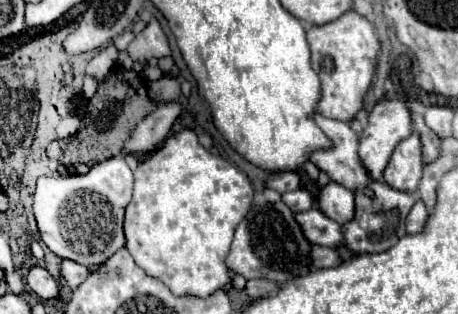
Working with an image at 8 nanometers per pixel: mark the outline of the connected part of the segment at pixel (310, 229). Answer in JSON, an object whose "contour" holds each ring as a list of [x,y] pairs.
{"contour":[[[312,207],[308,211],[302,211],[302,213],[296,213],[294,217],[296,217],[304,237],[310,243],[324,245],[324,247],[338,247],[338,245],[342,245],[342,227],[336,221],[328,219],[316,207]]]}

